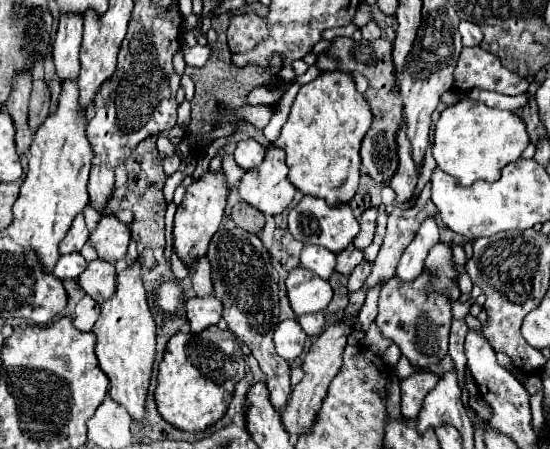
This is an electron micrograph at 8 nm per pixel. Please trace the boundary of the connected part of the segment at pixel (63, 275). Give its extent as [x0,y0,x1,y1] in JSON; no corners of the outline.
[54,251,86,279]

